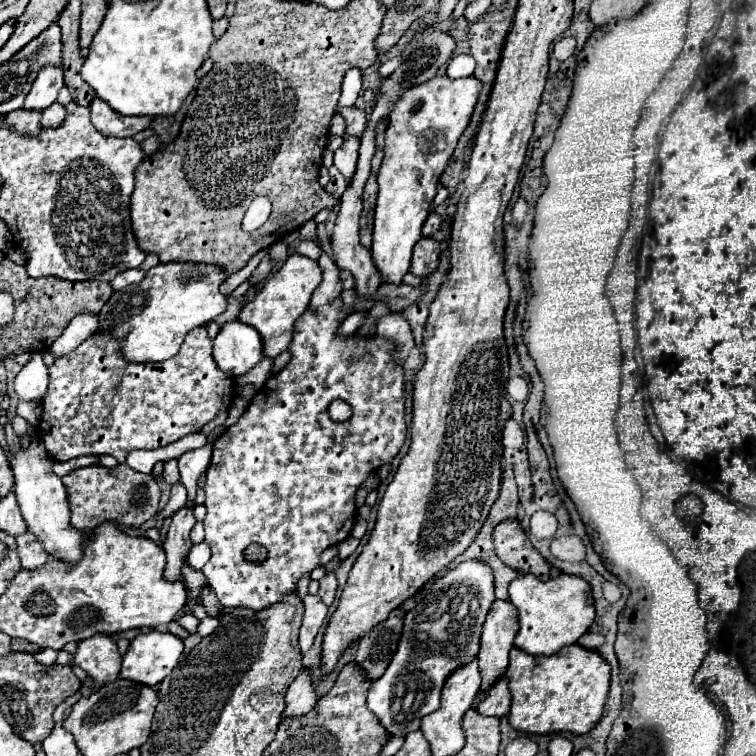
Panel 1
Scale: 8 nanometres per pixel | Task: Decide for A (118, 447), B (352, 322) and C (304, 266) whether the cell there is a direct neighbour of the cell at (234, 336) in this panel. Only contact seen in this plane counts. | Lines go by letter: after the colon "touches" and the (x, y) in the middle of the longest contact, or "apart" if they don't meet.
A: touches (217, 363)
B: apart
C: touches (256, 330)

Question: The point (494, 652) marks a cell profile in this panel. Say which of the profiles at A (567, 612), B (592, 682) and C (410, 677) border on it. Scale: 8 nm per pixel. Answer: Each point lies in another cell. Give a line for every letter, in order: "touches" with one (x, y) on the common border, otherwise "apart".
A: touches (517, 620)
B: touches (508, 660)
C: touches (482, 627)

